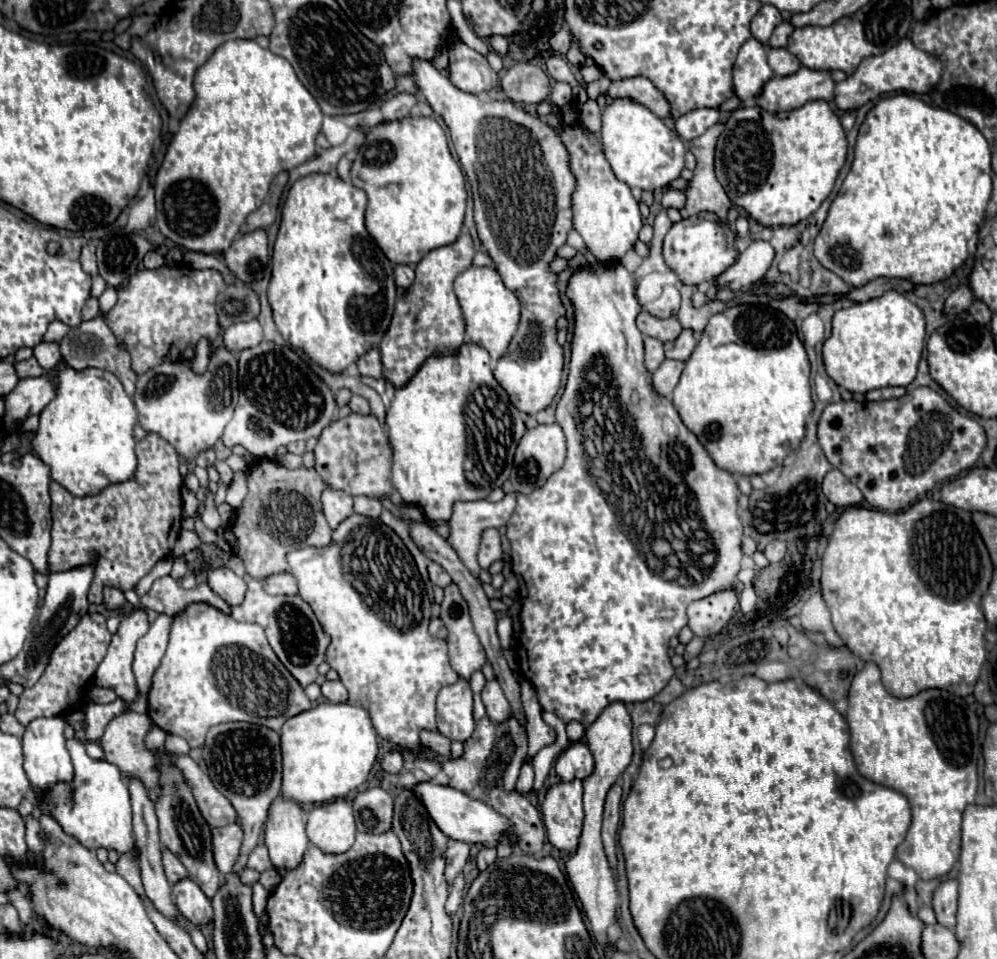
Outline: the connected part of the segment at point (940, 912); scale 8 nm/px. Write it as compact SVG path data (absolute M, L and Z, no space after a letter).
M957 880L941 882L933 892L933 912L941 926L955 928L955 912L957 912Z

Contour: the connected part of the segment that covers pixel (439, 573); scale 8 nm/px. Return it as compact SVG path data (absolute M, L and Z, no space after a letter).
M435 562L429 564L429 578L431 578L431 582L433 582L435 586L441 586L441 588L445 588L447 584L451 584L449 574L447 574L439 564L435 564Z

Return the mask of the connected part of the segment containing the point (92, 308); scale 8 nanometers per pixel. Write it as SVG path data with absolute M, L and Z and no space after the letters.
M90 297L83 309L82 309L82 319L84 321L87 321L87 320L91 320L93 319L94 317L96 317L96 315L98 314L99 312L99 301L98 301L98 298L95 298L95 297Z

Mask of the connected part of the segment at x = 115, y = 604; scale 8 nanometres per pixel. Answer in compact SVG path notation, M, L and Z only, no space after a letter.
M106 587L103 590L103 603L105 608L109 610L115 610L115 608L121 608L125 598L123 598L123 592L118 588Z

